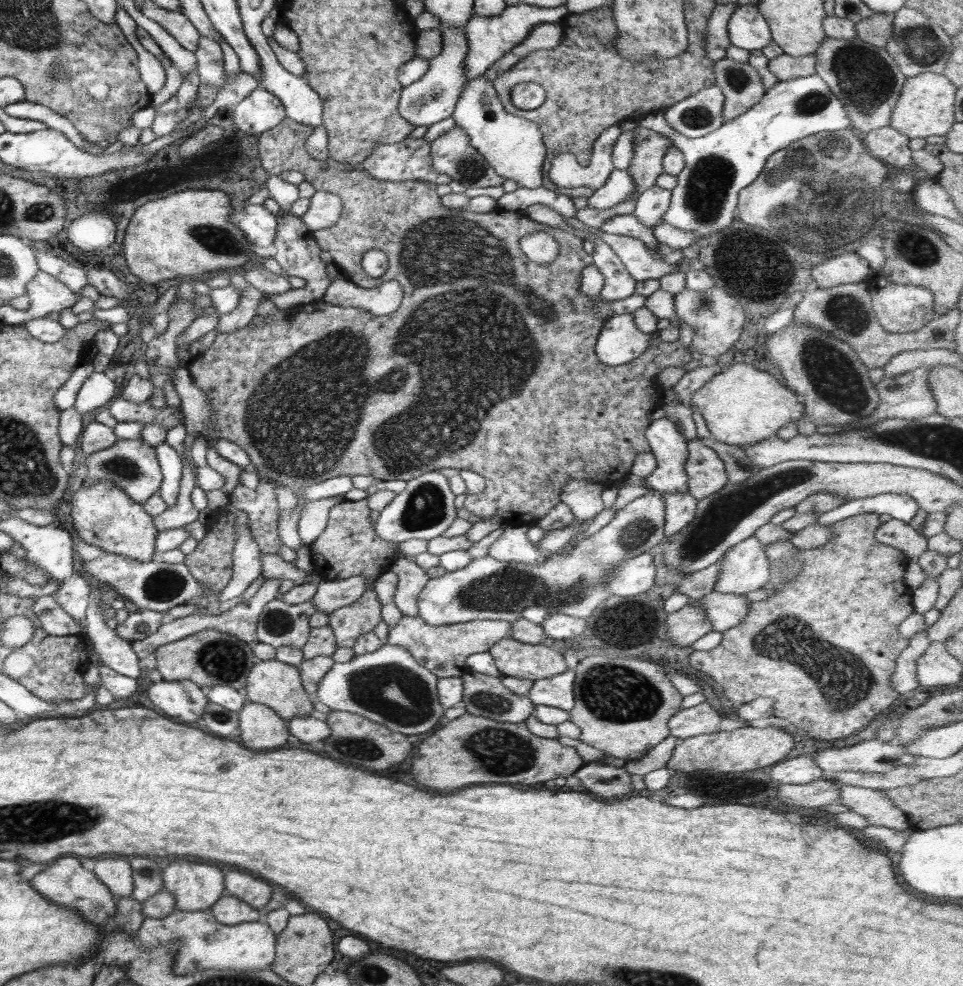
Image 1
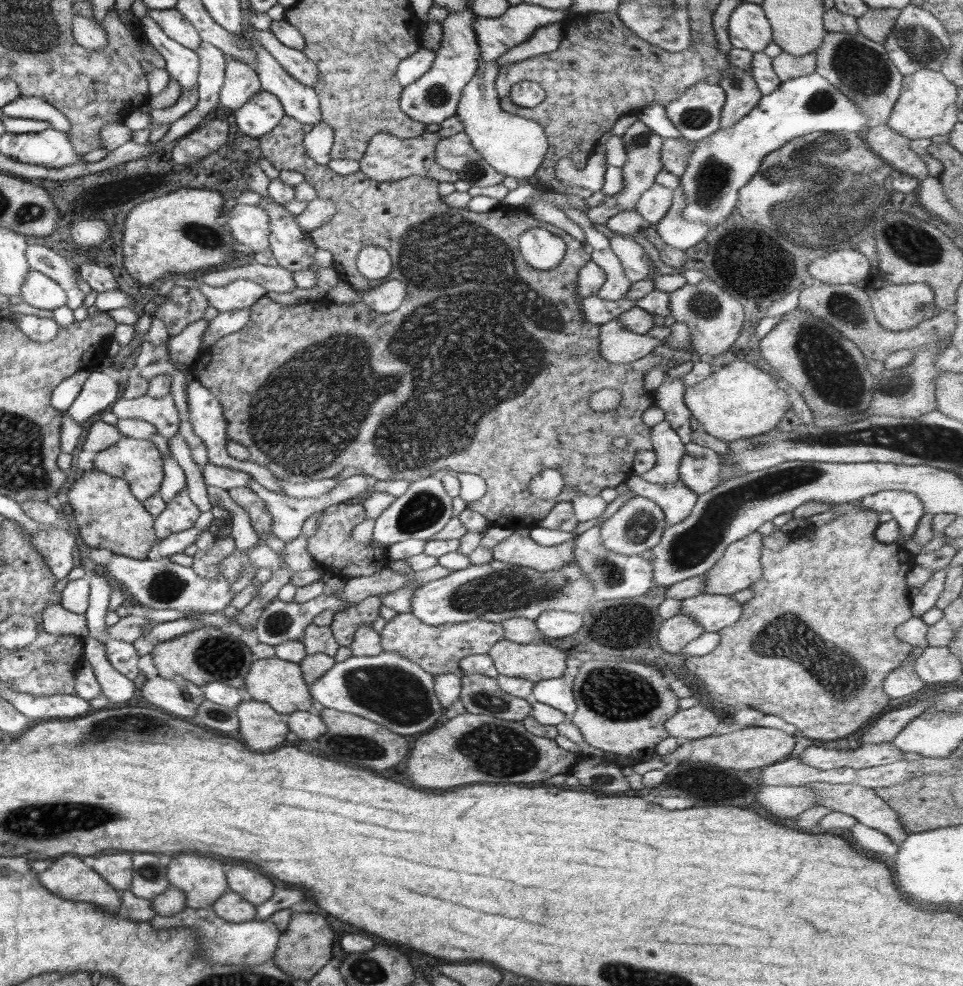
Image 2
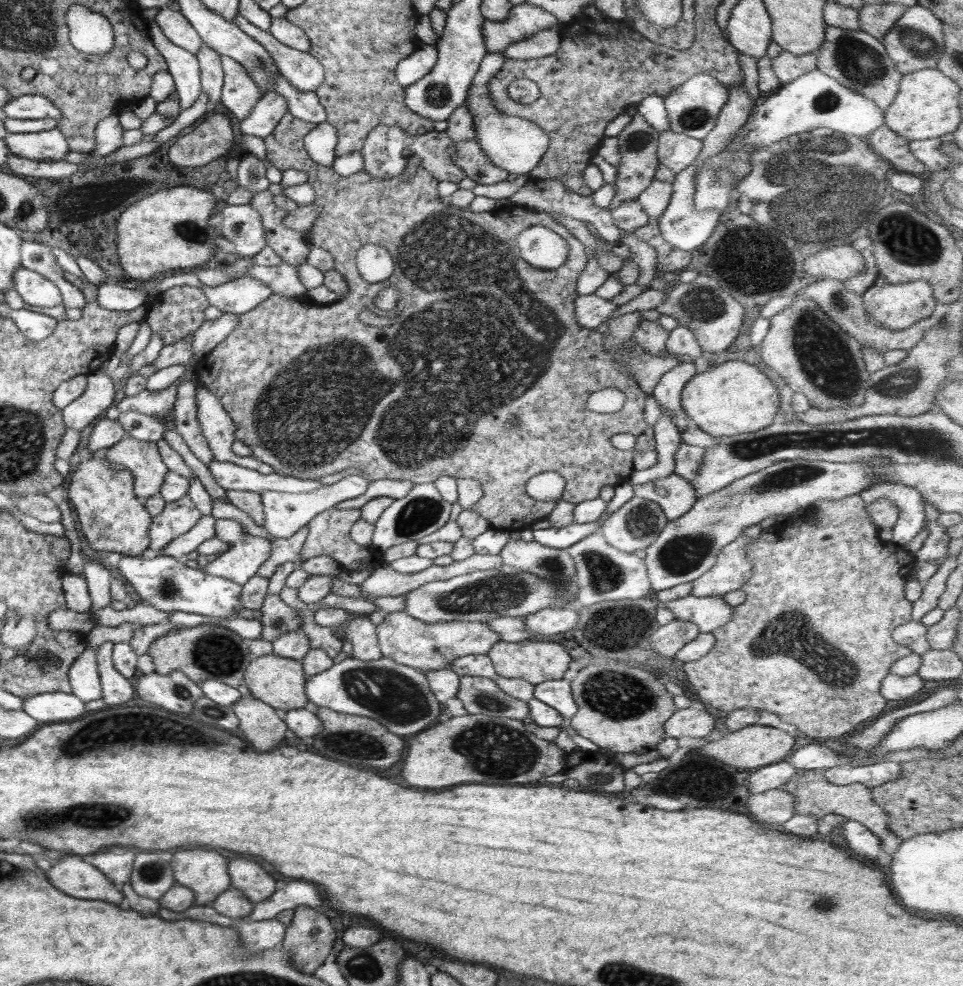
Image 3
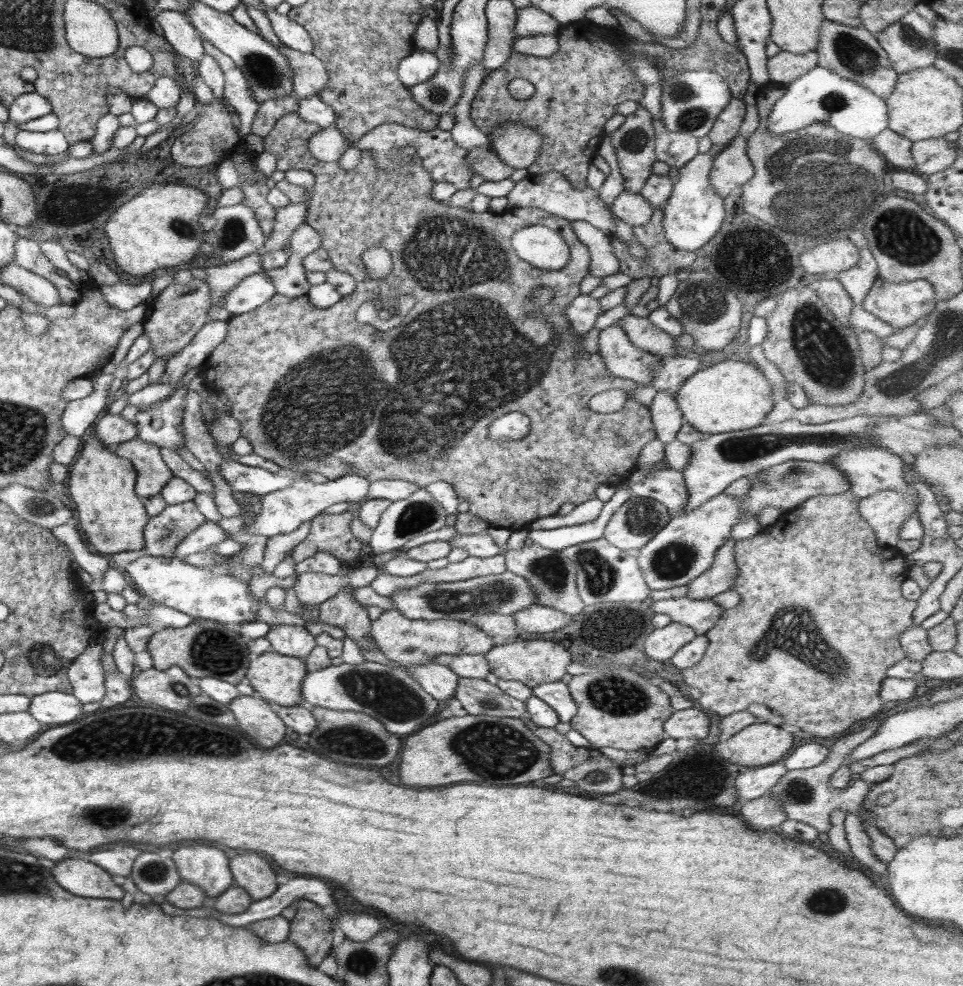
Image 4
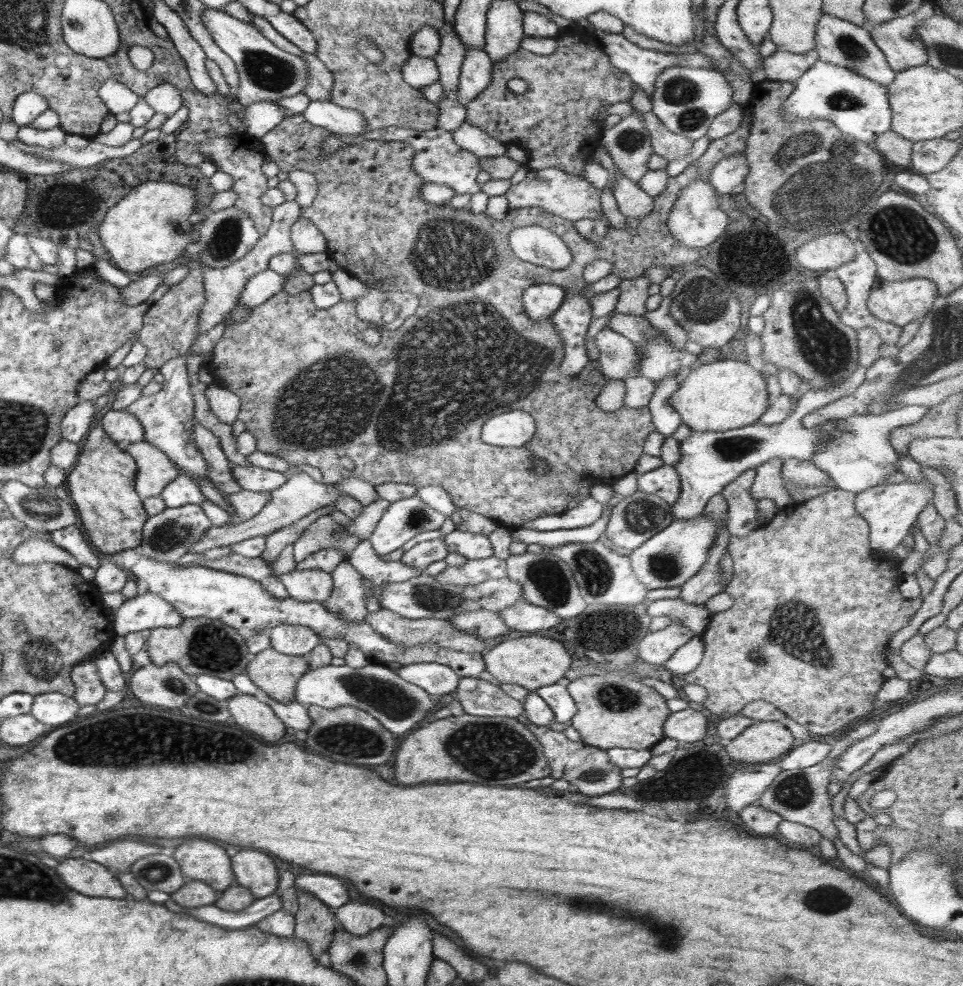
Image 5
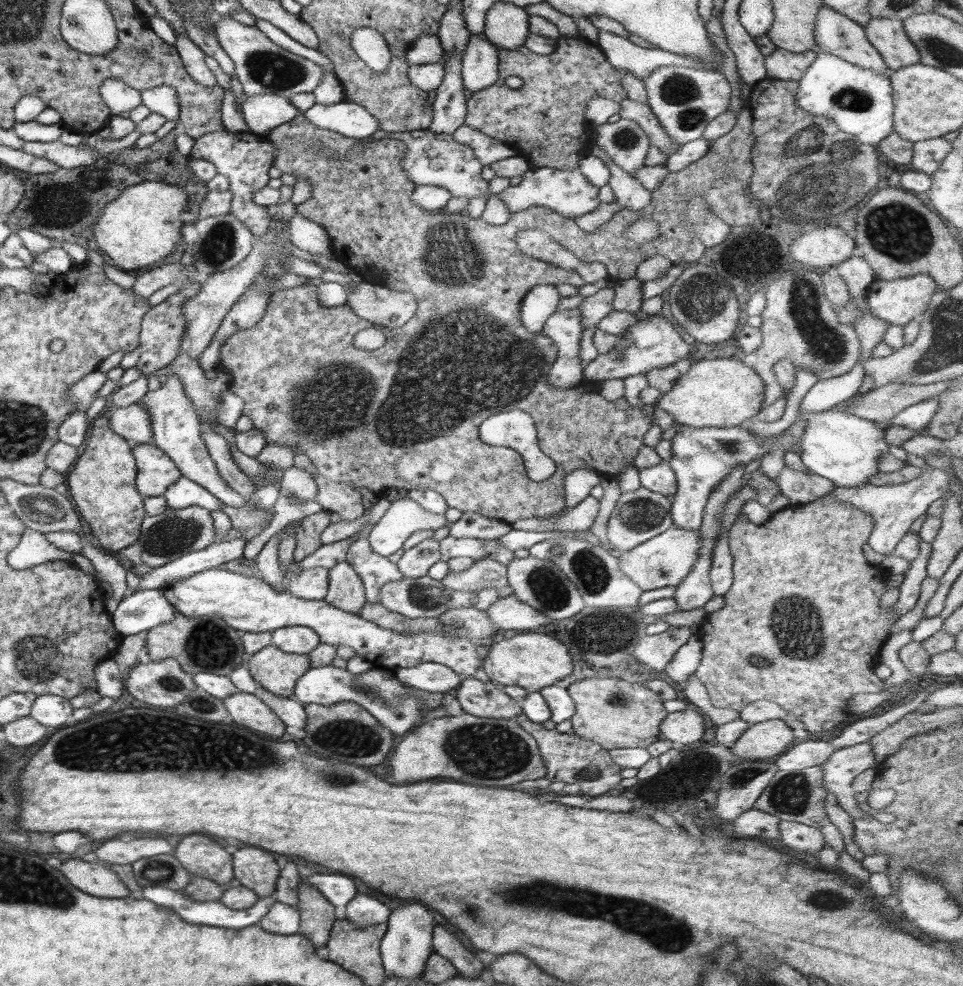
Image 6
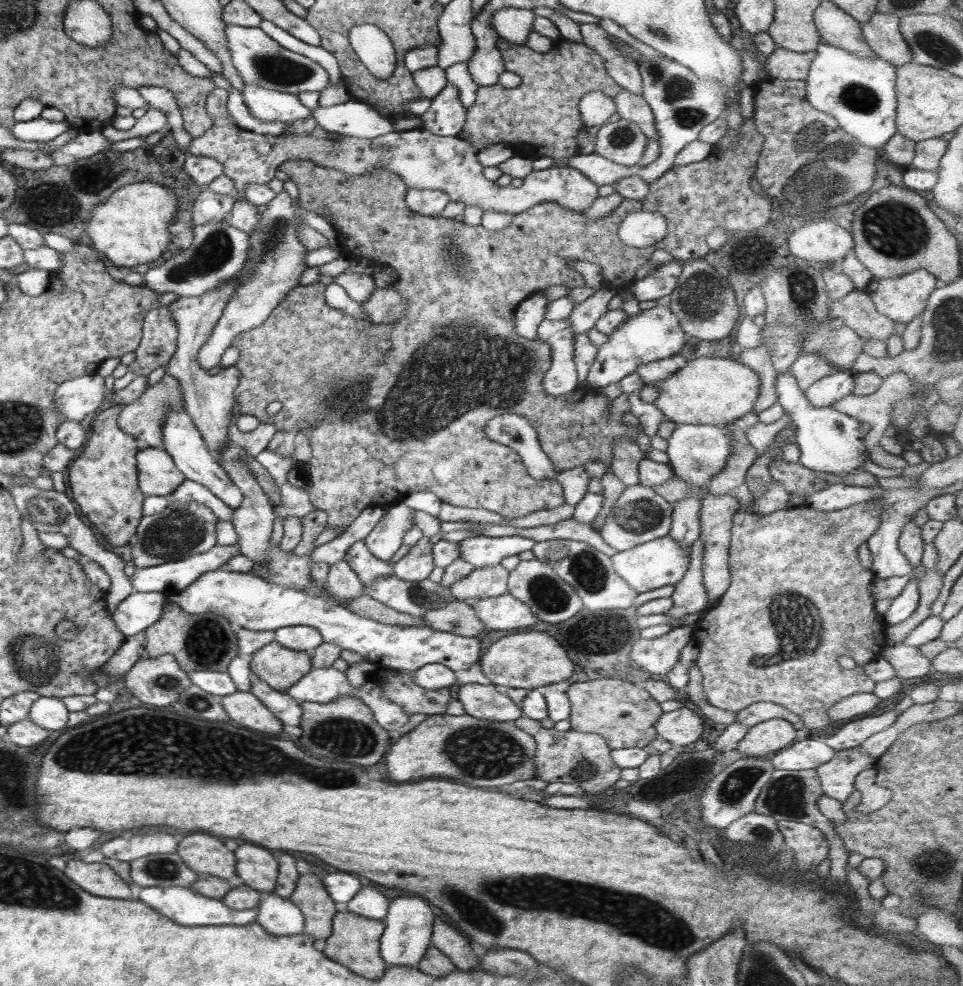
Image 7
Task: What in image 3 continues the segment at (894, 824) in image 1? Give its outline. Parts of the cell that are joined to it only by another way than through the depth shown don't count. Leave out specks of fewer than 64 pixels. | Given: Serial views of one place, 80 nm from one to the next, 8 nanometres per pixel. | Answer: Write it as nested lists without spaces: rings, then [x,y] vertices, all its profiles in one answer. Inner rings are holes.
[[[828,769],[802,771],[802,773],[792,777],[784,787],[780,788],[784,792],[788,792],[796,800],[796,805],[794,805],[795,815],[809,814],[818,822],[826,814],[840,814],[840,816],[860,822],[860,824],[868,828],[872,835],[880,838],[880,846],[892,856],[895,850],[900,847],[900,838],[892,830],[888,830],[889,818],[887,817],[887,812],[872,800],[872,789],[858,782],[846,786],[829,783],[824,779],[826,770]]]

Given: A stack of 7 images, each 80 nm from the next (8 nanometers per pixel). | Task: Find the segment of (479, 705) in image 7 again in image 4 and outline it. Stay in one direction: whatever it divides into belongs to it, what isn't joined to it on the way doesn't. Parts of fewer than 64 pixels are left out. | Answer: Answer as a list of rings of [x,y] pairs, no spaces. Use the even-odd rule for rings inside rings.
[[[459,677],[453,697],[473,715],[520,718],[527,711],[525,703],[486,679]]]

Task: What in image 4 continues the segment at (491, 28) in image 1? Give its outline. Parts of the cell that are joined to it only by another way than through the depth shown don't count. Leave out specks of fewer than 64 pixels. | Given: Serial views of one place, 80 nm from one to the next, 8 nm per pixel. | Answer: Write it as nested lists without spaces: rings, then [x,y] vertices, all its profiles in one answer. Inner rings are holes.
[[[532,5],[516,9],[516,20],[514,32],[518,37],[536,36],[537,34],[554,35],[558,34],[562,27],[548,13]]]

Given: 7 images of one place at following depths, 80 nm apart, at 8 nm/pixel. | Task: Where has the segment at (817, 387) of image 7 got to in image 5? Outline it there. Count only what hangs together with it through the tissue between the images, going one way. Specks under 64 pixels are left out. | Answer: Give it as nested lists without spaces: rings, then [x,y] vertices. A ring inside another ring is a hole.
[[[858,365],[854,374],[848,380],[836,386],[827,388],[816,388],[805,392],[795,404],[793,414],[783,422],[767,426],[759,422],[738,429],[726,431],[703,431],[692,432],[688,438],[679,441],[681,457],[674,468],[679,474],[681,491],[678,500],[673,504],[671,510],[678,520],[692,520],[704,513],[708,501],[723,488],[738,478],[740,474],[758,468],[761,464],[772,459],[786,460],[787,458],[798,458],[808,460],[817,452],[821,434],[818,426],[815,428],[802,428],[802,418],[805,414],[835,401],[846,395],[852,394],[866,376],[866,367]]]

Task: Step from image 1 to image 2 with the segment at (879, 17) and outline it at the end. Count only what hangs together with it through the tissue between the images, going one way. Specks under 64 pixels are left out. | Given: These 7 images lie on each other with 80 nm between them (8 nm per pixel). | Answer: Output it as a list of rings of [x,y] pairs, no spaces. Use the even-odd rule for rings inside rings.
[[[869,8],[857,18],[858,33],[878,44],[884,44],[900,14],[898,8]]]

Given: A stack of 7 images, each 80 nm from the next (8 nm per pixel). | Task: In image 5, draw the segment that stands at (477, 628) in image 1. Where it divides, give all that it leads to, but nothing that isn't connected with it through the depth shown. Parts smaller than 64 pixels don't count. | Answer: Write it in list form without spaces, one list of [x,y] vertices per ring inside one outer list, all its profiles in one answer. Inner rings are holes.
[[[379,608],[374,612],[367,611],[365,621],[377,631],[378,634],[389,638],[390,642],[401,646],[418,646],[426,641],[435,642],[438,646],[448,650],[460,650],[462,652],[484,653],[489,648],[484,645],[484,640],[479,636],[457,629],[448,619],[421,618],[412,620],[386,608]]]

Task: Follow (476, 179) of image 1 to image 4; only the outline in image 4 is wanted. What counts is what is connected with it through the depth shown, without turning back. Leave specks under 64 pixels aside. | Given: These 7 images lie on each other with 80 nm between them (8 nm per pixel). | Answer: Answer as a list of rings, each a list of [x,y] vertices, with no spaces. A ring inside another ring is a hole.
[[[474,147],[466,154],[465,159],[474,169],[476,175],[481,176],[488,182],[498,182],[510,179],[514,168],[504,164],[496,153],[489,151],[486,147]]]

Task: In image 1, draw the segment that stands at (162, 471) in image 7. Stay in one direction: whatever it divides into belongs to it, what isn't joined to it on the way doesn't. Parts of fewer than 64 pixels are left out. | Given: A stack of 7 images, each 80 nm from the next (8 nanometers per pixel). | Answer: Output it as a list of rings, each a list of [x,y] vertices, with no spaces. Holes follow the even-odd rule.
[[[118,439],[112,446],[89,454],[85,462],[88,473],[83,486],[94,486],[99,480],[110,480],[121,488],[134,502],[143,504],[159,490],[163,474],[155,453],[155,447],[140,439]]]

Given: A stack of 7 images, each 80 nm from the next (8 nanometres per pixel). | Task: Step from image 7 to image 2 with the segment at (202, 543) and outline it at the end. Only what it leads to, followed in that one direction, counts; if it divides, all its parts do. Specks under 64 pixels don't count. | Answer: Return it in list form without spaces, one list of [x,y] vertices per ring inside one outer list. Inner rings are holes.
[[[187,488],[182,489],[170,502],[167,502],[166,508],[155,517],[154,530],[157,542],[171,534],[192,528],[200,513],[199,508],[188,496]]]

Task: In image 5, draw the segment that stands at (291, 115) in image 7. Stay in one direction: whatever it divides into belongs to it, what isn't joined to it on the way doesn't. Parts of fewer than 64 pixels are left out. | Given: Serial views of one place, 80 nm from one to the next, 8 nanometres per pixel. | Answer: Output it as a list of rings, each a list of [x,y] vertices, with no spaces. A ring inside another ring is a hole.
[[[276,100],[253,102],[246,106],[246,132],[248,136],[261,139],[288,115],[292,114],[288,114]]]

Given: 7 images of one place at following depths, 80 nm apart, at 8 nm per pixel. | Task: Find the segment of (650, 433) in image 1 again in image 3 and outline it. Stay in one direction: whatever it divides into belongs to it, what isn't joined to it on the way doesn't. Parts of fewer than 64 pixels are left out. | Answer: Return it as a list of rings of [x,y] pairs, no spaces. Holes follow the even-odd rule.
[[[661,408],[661,416],[658,417],[653,430],[655,449],[658,453],[657,463],[649,469],[632,469],[627,480],[632,486],[654,482],[675,472],[675,454],[682,441],[682,434],[674,423],[673,414]]]

